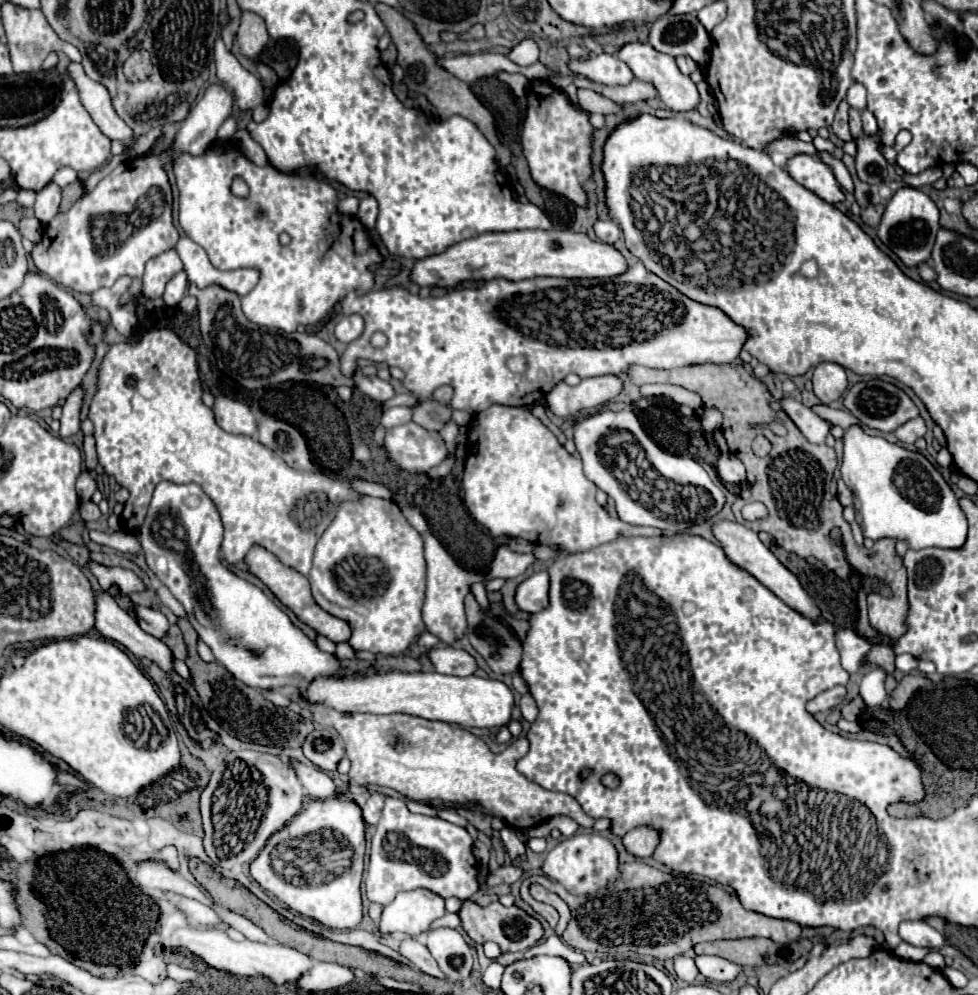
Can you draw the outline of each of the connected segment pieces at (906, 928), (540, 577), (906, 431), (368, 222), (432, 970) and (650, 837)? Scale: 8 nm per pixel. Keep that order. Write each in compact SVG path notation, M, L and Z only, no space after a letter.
M904 921L900 923L900 937L902 941L914 947L928 947L938 949L944 945L944 937L932 929L926 921Z
M536 571L516 589L516 605L526 613L538 613L548 607L548 573Z
M922 417L910 419L894 431L898 441L902 441L902 443L914 443L918 437L924 437L924 433L926 433L926 425L924 425Z
M366 197L360 201L360 209L358 209L358 219L360 223L366 227L366 229L372 229L376 225L376 215L378 215L378 209L376 209L376 199L372 197Z
M412 937L404 939L402 945L400 945L400 955L404 955L414 967L418 967L420 971L424 971L426 975L444 979L444 973L440 971L438 963L432 959L430 951L428 951L426 945L422 945L420 941L416 941L416 939L412 939Z
M636 827L622 837L622 845L626 847L626 851L640 859L650 857L656 849L656 843L658 843L658 835L650 827Z

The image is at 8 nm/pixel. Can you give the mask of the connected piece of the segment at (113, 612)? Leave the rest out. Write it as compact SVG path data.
M102 591L102 593L94 595L94 601L96 601L96 609L94 609L96 629L98 629L98 633L100 633L102 637L112 639L112 641L118 641L118 643L124 645L128 651L132 651L138 659L148 659L148 661L156 663L156 665L158 665L164 673L168 673L168 675L174 675L174 673L176 673L176 671L174 671L174 655L172 655L170 647L168 647L164 641L160 641L160 639L156 639L156 637L144 633L144 631L140 629L140 625L138 625L122 607L118 607L118 603L116 603L108 593Z

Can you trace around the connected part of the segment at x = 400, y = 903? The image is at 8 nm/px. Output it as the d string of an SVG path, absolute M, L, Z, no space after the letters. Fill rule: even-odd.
M404 891L384 907L380 933L406 933L418 937L426 933L438 917L446 913L444 899L432 891Z

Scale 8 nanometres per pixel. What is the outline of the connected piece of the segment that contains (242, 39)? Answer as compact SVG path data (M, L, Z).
M242 11L236 39L240 45L240 53L250 59L256 59L262 47L268 43L268 29L264 19L252 11Z

